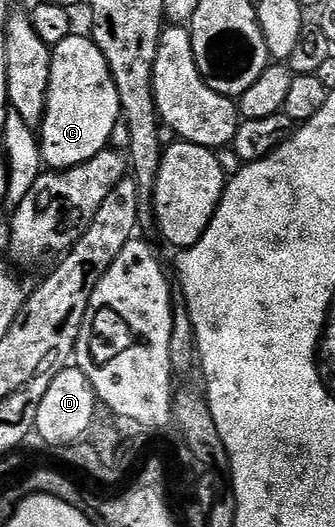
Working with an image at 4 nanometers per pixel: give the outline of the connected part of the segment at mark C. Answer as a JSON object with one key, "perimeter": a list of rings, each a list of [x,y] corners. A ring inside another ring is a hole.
{"perimeter":[[[70,36],[51,50],[49,70],[49,90],[43,123],[38,129],[39,150],[43,153],[43,163],[51,170],[66,170],[89,162],[98,152],[110,145],[113,126],[121,119],[117,86],[111,77],[105,54],[95,45],[90,36]]]}

